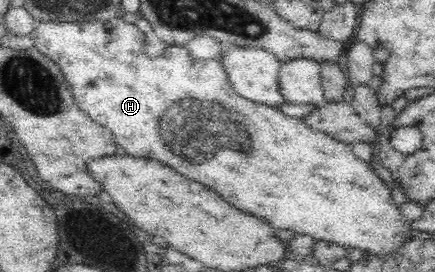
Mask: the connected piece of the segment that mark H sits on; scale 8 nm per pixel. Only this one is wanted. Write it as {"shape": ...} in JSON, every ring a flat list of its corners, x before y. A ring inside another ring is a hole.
{"shape":[[117,16,106,21,37,21,29,37,42,55,49,57,58,65,64,79,71,87,76,105,88,117,92,118,92,121,95,121,98,125,103,125,112,132,114,141,120,147,122,153,132,155,132,157,146,157,146,159,162,161,162,163,170,165,170,168,174,167,178,173,182,173,182,175,186,175,186,177,190,177,198,183,208,185,210,189,214,189,220,197,224,197,228,203,232,203,240,211,252,213,256,217,264,217,274,227,278,227,278,230,285,229,293,231,295,234,306,234,315,241,328,241,345,248,354,247,364,253,385,256,395,252,404,242,412,239,406,235,407,232,412,230,410,223,404,215,400,214,400,208,396,207,391,197,391,189,380,180,380,177,370,167,369,163,362,162,355,157,351,144,342,143,330,137,327,133,312,129,304,120,290,117,278,108,260,105,243,98,236,93,236,90,230,84,228,74,226,74,226,70,224,70,224,66,218,58,202,57,202,59,196,59,190,55,186,45,174,44,170,44,161,55,150,57,144,51,146,35,134,23,128,23]]}

